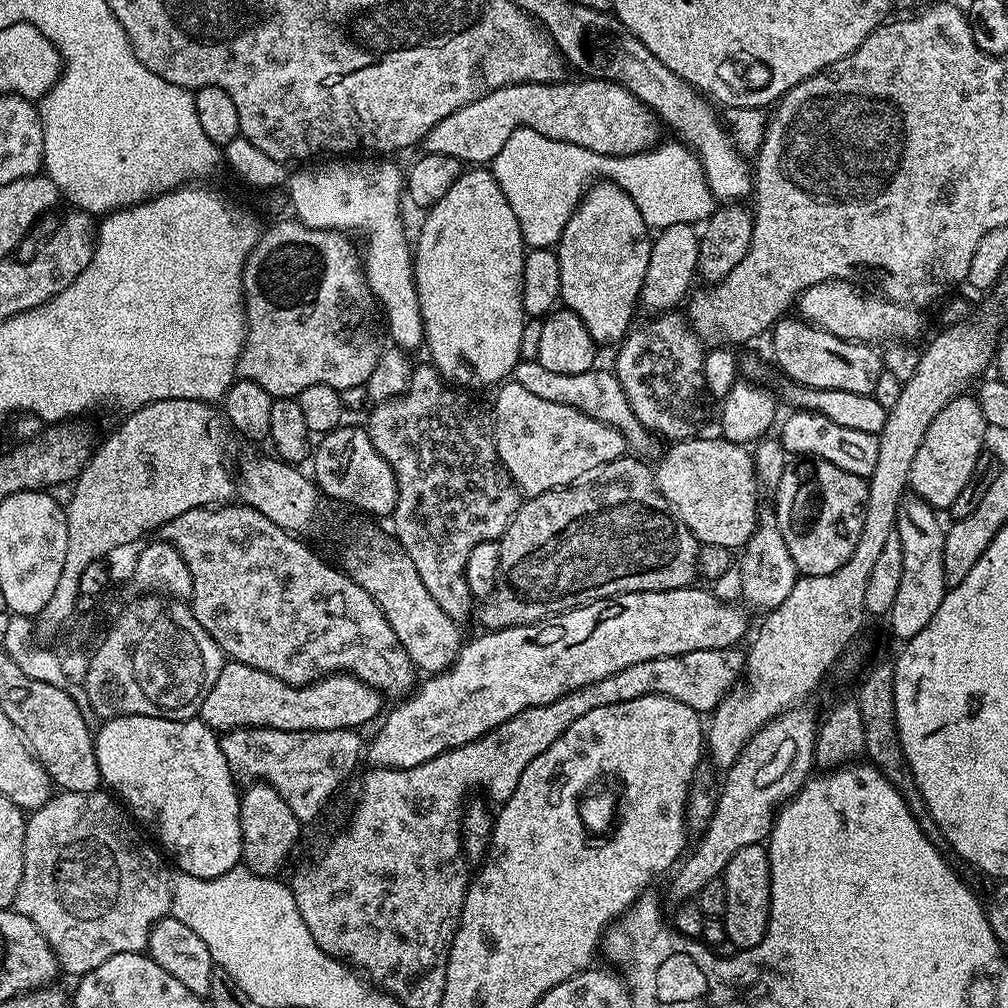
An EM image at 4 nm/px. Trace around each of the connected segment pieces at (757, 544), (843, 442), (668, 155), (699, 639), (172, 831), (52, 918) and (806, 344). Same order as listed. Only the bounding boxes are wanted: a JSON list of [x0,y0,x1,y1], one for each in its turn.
[[738,503,798,610],[778,411,878,478],[490,128,714,249],[366,586,749,768],[94,716,244,878],[14,790,173,978],[772,318,882,396]]

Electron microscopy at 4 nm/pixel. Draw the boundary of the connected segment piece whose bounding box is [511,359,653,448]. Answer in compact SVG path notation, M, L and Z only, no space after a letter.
M520 359L512 369L511 379L518 386L530 390L530 394L546 398L546 402L562 402L564 406L582 409L590 418L598 418L598 422L606 422L615 428L631 447L633 444L636 448L648 448L652 444L653 437L648 429L640 425L634 410L630 410L630 402L618 382L615 371L593 370L582 374L554 374L554 370L546 370L537 359Z

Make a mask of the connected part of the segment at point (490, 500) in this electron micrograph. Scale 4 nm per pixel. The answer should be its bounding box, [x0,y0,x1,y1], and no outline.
[366,362,522,622]

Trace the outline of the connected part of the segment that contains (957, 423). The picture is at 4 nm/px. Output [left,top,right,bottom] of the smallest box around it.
[908,394,989,509]

